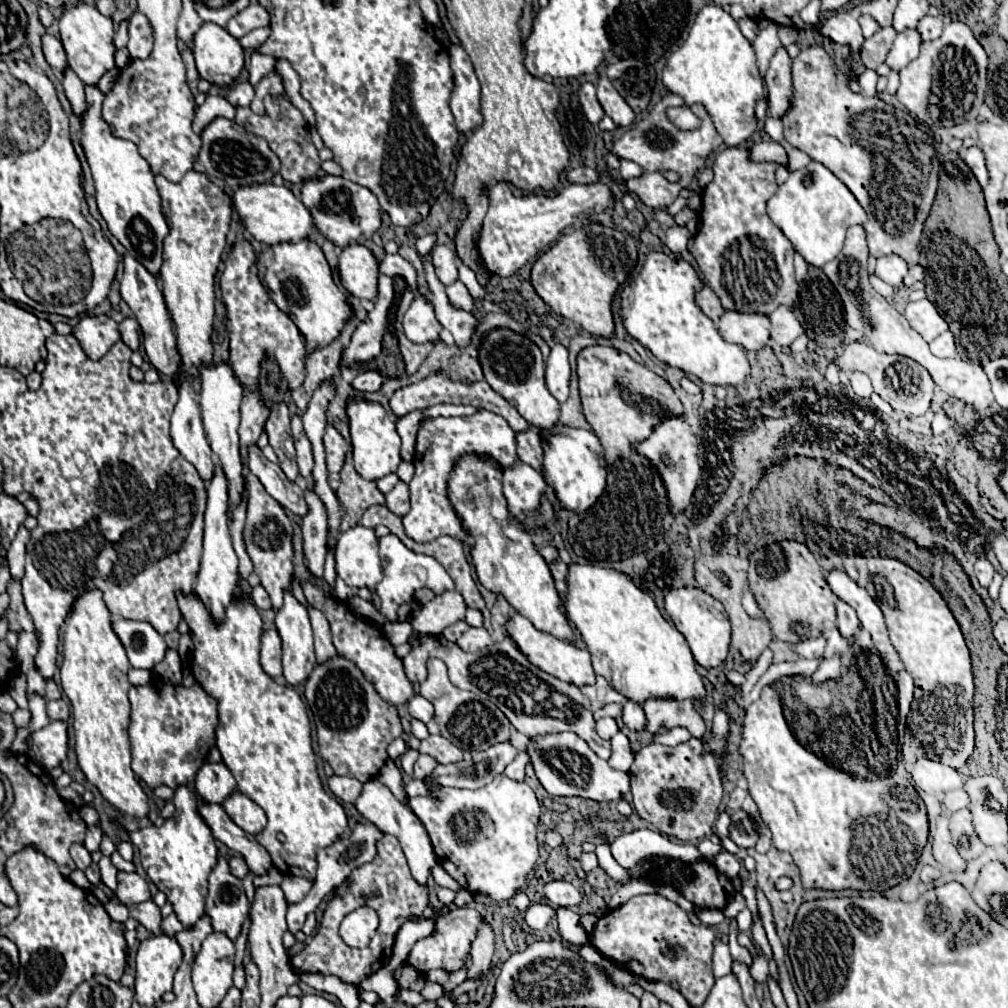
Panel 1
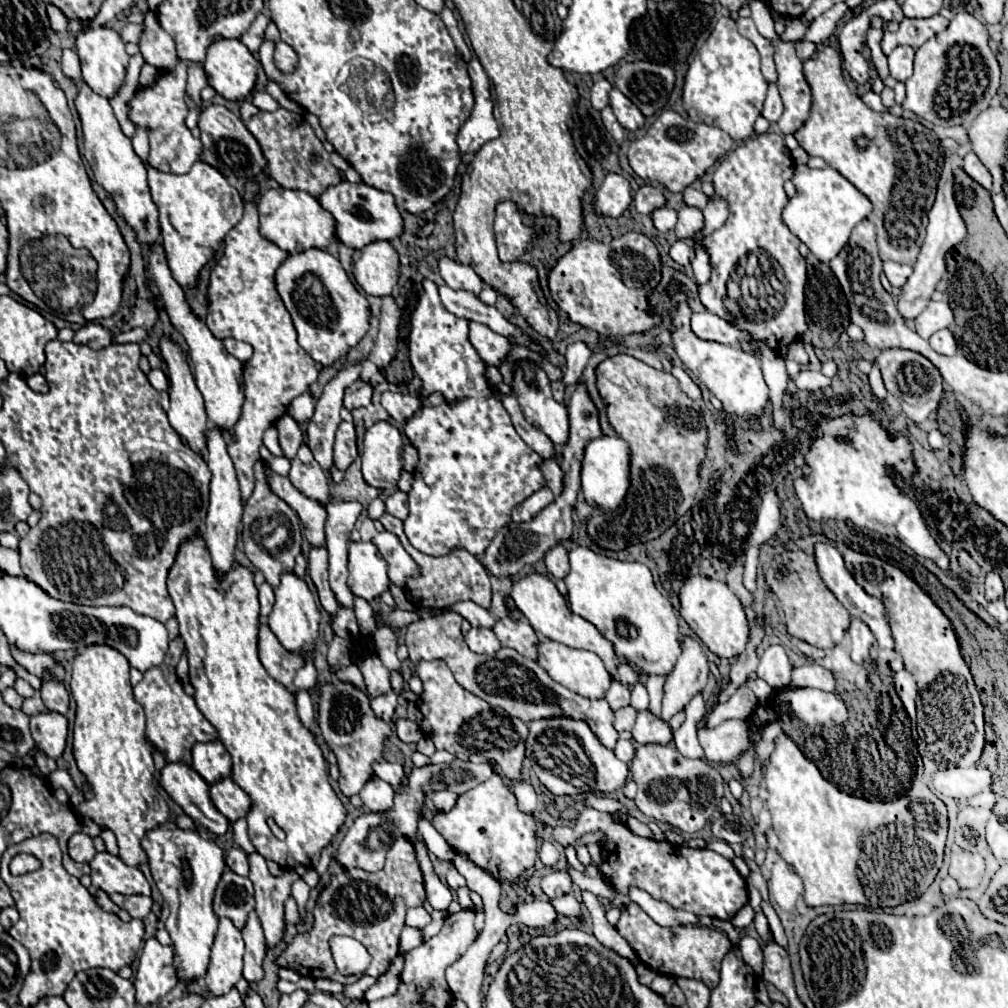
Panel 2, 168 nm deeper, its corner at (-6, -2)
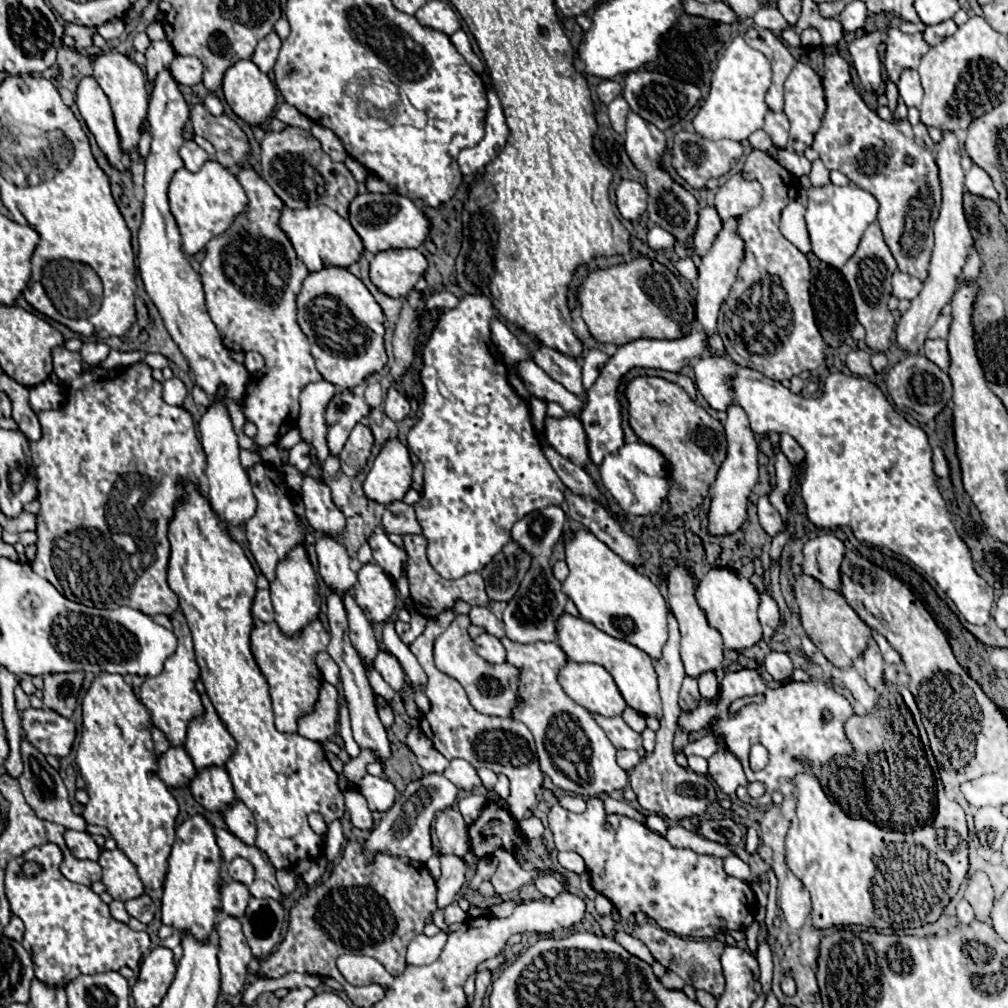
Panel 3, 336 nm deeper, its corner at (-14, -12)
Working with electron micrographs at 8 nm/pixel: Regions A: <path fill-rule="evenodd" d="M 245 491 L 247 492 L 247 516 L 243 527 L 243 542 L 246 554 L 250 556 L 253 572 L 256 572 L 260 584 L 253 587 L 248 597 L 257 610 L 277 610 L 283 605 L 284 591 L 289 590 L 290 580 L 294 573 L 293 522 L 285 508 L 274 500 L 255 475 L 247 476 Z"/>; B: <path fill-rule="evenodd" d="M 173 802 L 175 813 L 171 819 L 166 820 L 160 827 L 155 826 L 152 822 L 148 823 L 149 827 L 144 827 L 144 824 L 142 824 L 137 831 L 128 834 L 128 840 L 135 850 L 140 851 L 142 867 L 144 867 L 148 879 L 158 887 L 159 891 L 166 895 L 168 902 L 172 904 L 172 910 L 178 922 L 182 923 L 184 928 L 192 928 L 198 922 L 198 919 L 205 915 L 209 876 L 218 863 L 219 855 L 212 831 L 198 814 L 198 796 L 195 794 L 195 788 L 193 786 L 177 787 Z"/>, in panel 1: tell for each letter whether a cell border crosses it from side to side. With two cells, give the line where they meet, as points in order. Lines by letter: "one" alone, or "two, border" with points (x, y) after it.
A: two, border (261, 583), (268, 596), (273, 608)
B: one

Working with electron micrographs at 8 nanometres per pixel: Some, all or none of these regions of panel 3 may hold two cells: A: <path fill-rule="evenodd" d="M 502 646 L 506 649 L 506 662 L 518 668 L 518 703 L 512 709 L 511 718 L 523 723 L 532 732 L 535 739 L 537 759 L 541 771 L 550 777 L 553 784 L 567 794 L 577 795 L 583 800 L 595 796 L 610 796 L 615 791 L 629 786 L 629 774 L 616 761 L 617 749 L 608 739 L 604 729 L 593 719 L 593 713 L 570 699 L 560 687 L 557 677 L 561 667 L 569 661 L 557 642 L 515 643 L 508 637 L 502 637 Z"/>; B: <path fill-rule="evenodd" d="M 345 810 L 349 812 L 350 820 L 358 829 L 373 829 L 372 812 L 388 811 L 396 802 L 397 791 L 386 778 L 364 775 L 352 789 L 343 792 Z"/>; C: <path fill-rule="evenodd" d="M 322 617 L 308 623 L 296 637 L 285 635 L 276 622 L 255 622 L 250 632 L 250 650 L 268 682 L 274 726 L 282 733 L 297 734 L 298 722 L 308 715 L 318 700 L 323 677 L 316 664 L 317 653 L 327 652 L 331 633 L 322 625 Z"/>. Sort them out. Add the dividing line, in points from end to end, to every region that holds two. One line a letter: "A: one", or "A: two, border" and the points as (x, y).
A: one
B: two, border (352, 788), (359, 792), (372, 811)
C: one

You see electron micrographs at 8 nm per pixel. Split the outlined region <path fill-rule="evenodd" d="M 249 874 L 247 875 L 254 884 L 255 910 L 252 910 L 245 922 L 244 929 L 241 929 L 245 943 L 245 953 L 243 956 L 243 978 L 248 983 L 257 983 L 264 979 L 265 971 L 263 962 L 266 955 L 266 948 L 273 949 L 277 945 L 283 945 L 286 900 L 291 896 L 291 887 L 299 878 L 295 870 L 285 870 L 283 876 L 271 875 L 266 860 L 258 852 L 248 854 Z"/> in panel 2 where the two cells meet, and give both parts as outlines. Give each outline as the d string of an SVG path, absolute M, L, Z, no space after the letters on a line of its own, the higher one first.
M258 852L248 854L248 860L249 874L247 876L254 884L255 912L262 925L266 947L273 949L277 945L282 946L282 937L284 937L286 927L285 904L291 896L292 884L296 882L299 876L295 870L285 870L283 876L271 875L268 866L266 866L266 860Z
M252 910L245 922L244 929L241 929L245 943L245 953L243 956L243 978L248 983L257 983L264 979L265 971L263 962L266 955L266 944L262 925L255 910Z

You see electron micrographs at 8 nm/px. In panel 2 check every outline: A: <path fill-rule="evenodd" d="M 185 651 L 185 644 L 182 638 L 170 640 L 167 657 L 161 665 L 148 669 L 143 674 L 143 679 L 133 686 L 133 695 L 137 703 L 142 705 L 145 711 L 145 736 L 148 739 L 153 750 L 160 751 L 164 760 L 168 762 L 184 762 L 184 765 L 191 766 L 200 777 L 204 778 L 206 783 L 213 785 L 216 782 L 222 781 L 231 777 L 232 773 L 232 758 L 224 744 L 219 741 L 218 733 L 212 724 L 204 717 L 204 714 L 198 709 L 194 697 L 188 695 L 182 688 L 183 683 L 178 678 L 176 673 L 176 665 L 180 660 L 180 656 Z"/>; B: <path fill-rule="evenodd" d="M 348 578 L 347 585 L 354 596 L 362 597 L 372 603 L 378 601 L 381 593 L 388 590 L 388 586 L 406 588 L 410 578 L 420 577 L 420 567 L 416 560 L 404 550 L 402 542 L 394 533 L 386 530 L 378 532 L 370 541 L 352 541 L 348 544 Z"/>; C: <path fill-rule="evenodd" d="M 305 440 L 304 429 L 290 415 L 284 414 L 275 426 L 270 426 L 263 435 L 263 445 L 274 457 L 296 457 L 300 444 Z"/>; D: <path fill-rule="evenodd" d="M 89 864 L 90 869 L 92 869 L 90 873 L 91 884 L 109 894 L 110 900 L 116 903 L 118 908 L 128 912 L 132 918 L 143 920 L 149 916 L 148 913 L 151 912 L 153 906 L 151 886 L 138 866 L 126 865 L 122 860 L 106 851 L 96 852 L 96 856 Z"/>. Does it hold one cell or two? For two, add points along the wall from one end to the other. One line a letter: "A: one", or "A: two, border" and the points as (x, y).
A: two, border (218, 740), (198, 741), (191, 749), (191, 765)
B: two, border (371, 540), (387, 564), (387, 577), (390, 583)
C: two, border (275, 426), (278, 443), (283, 455)
D: two, border (109, 894), (119, 892), (127, 895), (144, 894), (150, 896)

